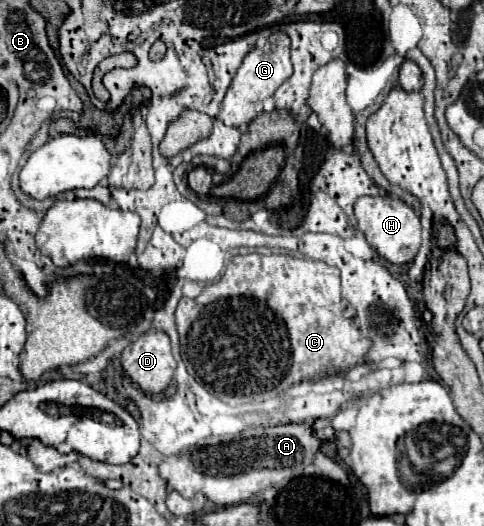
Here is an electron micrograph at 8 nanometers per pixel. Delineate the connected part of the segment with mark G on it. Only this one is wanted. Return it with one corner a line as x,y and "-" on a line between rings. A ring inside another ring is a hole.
274,31
266,45
262,49
252,49
236,77
232,79
232,85
228,87
228,93
220,105
220,119
226,123
226,125
232,125
232,127
246,127
254,117
258,117
262,113
262,101
270,95
276,93
276,89
292,75
292,61
290,61
290,39
284,31

